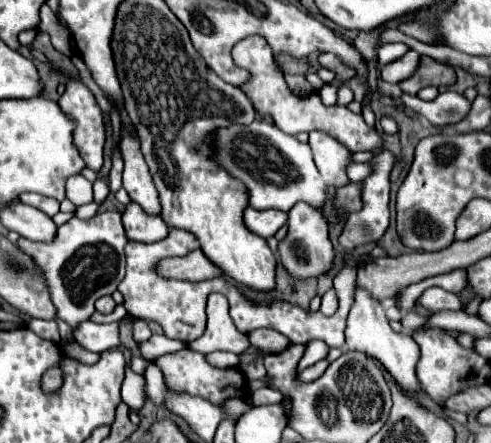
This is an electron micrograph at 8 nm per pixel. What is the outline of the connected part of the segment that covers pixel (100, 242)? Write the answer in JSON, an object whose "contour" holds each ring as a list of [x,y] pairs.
{"contour":[[[99,212],[89,220],[73,216],[69,222],[57,226],[57,234],[51,242],[33,242],[27,238],[17,240],[21,248],[39,266],[45,276],[51,300],[57,308],[57,316],[71,328],[77,328],[83,320],[89,320],[95,312],[95,300],[113,294],[117,284],[125,276],[125,254],[123,248],[127,236],[121,224],[119,212]]]}

